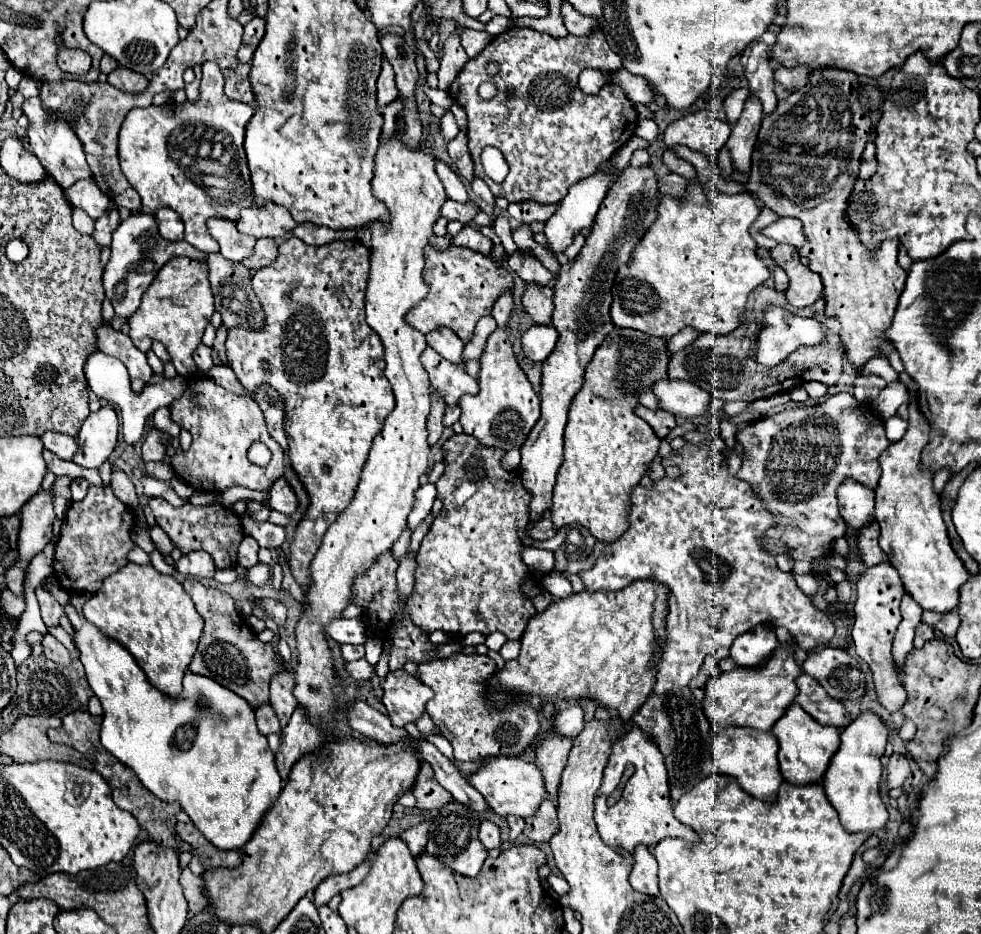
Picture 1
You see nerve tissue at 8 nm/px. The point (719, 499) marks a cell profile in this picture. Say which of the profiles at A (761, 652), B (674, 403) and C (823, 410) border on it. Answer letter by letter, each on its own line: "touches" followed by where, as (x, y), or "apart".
A: touches (747, 631)
B: apart
C: touches (764, 507)

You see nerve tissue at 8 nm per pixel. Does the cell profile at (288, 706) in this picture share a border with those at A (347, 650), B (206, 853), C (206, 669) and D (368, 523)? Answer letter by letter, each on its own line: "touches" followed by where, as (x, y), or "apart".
A: apart
B: apart
C: touches (270, 680)
D: touches (293, 687)

